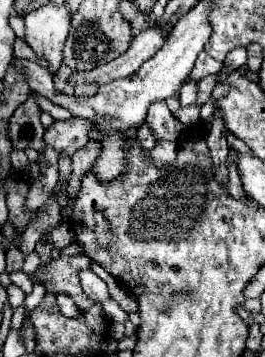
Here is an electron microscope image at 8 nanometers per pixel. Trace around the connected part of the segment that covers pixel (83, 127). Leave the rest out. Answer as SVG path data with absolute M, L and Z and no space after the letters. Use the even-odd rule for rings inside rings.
M81 118L53 122L45 130L45 144L55 148L59 154L71 158L71 154L75 154L77 150L87 146L87 140L89 140L87 132L91 128L93 128L93 124L89 124L89 120L81 120Z

